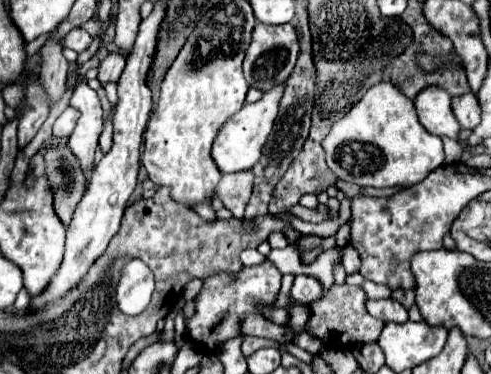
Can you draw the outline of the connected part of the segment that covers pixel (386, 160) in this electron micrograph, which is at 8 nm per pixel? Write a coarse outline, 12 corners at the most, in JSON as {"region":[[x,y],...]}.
{"region":[[377,83],[323,139],[337,179],[411,187],[443,165],[413,101]]}

